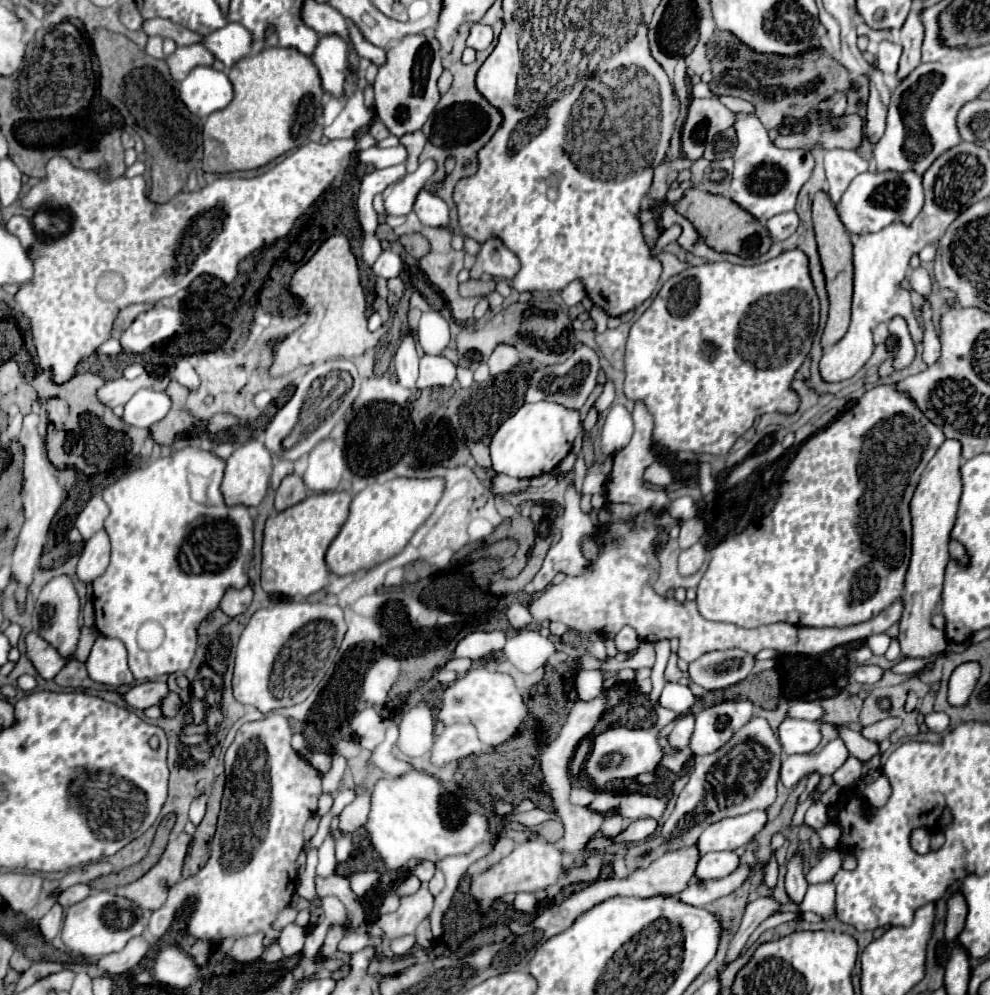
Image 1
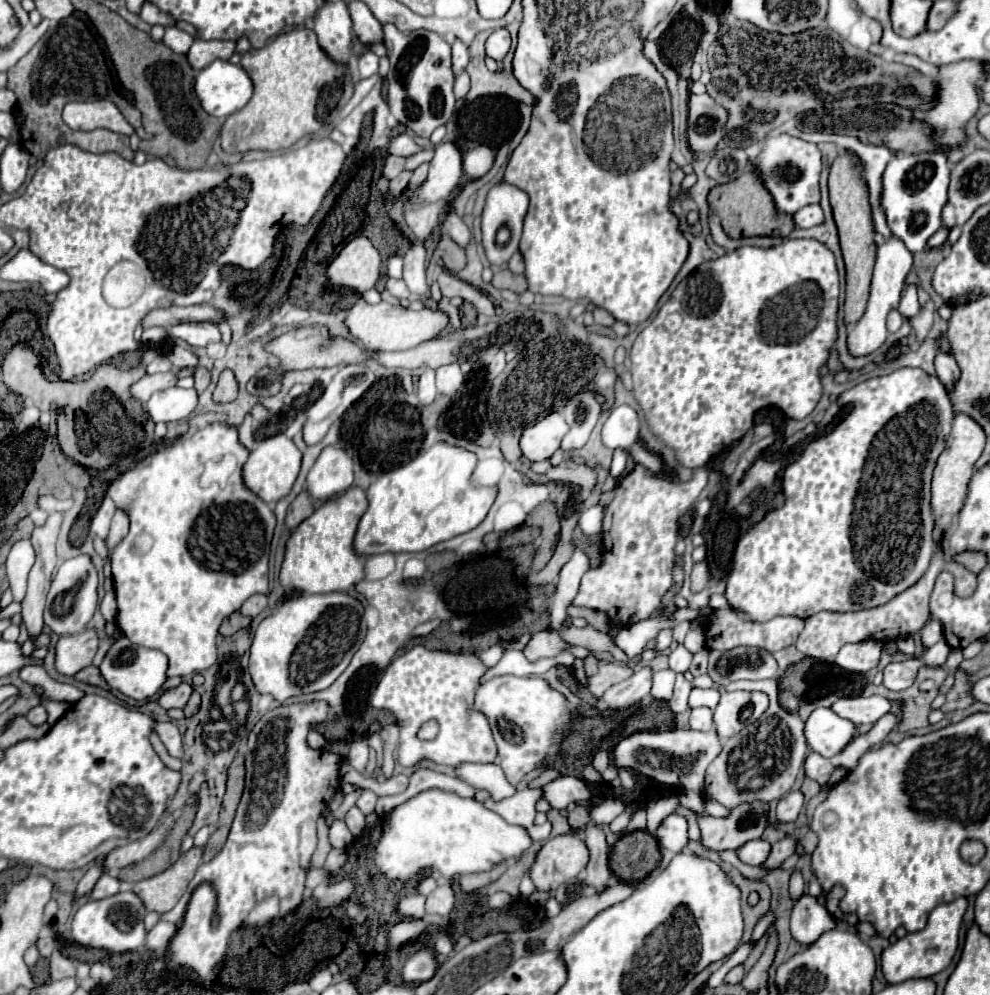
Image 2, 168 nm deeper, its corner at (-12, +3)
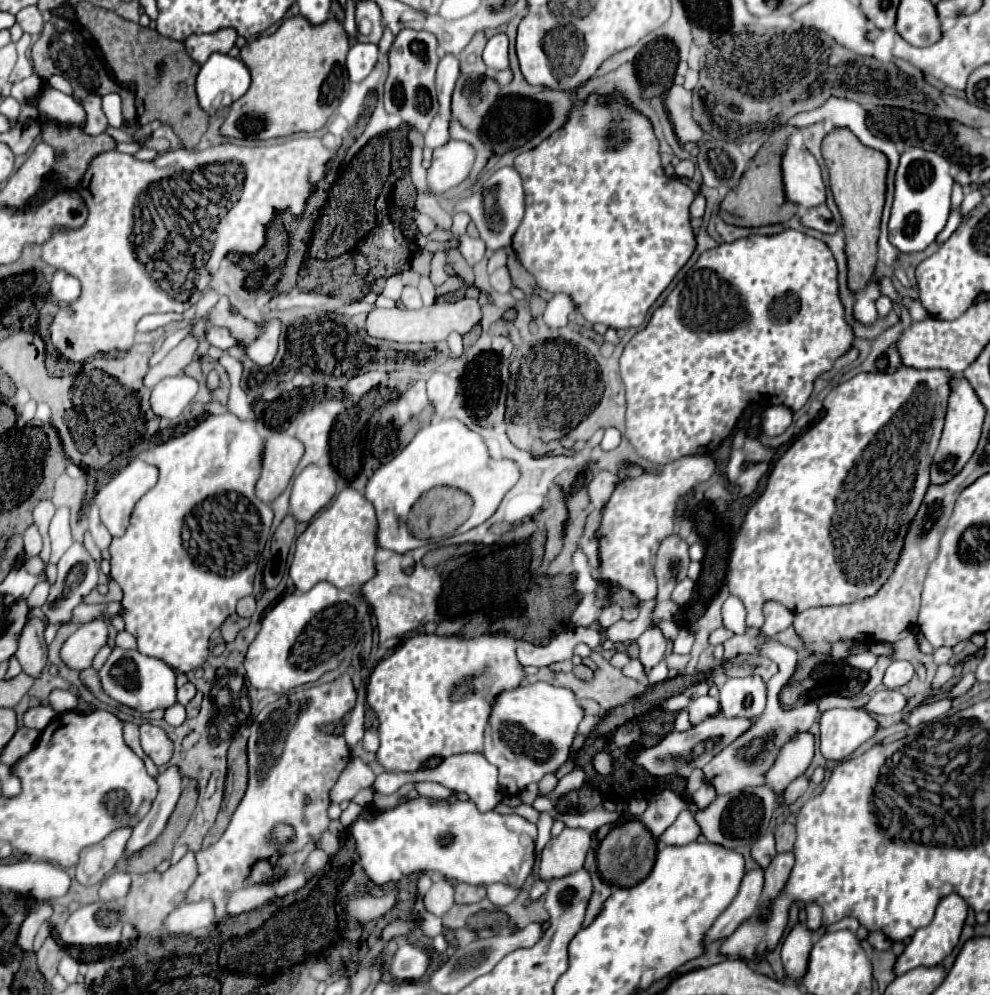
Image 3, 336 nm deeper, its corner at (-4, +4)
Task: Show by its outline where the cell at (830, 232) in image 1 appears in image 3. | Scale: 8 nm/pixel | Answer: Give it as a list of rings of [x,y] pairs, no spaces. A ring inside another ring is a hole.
[[[837,128],[823,140],[823,158],[829,168],[829,186],[833,200],[843,218],[845,232],[845,256],[847,256],[847,288],[851,294],[861,292],[873,276],[877,264],[877,238],[879,222],[885,202],[885,174],[887,158],[863,146],[849,130]]]

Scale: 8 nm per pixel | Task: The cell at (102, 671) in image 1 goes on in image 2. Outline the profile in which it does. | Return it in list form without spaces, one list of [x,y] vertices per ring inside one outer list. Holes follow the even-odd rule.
[[[121,637],[113,643],[99,669],[111,689],[121,691],[123,695],[135,701],[147,701],[161,693],[163,683],[167,681],[167,667],[169,667],[169,659],[161,651],[141,649],[139,645],[133,645],[127,637]]]

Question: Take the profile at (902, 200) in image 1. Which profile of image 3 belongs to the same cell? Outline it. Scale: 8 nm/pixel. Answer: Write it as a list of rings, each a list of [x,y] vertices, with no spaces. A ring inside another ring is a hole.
[[[909,148],[901,154],[895,172],[895,196],[889,220],[889,242],[903,254],[925,250],[935,236],[943,230],[949,218],[953,178],[949,174],[951,164],[937,152],[923,148]]]

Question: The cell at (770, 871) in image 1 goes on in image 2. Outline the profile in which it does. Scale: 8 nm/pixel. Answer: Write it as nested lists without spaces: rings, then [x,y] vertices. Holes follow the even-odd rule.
[[[770,909],[765,916],[763,916],[757,923],[757,925],[754,927],[752,937],[750,941],[752,943],[755,943],[759,941],[765,932],[767,931],[768,927],[774,923],[776,920],[775,918],[775,911],[773,909]]]

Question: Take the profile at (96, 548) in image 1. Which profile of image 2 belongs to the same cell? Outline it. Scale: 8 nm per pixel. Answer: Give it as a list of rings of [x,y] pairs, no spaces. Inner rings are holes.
[[[117,509],[113,515],[113,523],[111,523],[111,531],[107,537],[107,547],[109,551],[113,551],[113,545],[117,545],[117,541],[121,541],[129,531],[129,515],[123,509]]]

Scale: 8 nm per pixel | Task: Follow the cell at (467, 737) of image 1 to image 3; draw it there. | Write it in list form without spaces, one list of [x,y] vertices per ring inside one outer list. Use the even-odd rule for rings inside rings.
[[[417,634],[409,640],[405,640],[403,644],[399,644],[395,648],[395,652],[381,660],[371,676],[369,676],[369,684],[367,684],[367,704],[375,710],[377,718],[379,718],[379,736],[381,736],[381,746],[377,750],[377,760],[379,764],[387,770],[387,772],[407,772],[407,770],[419,770],[421,766],[425,766],[427,760],[431,758],[447,758],[453,754],[463,754],[463,752],[483,752],[483,732],[489,720],[489,712],[491,712],[491,700],[501,692],[501,690],[511,690],[517,688],[521,684],[521,680],[525,678],[517,658],[515,658],[515,640],[509,636],[501,636],[501,634],[483,634],[479,638],[457,638],[457,636],[437,636],[437,634]]]

